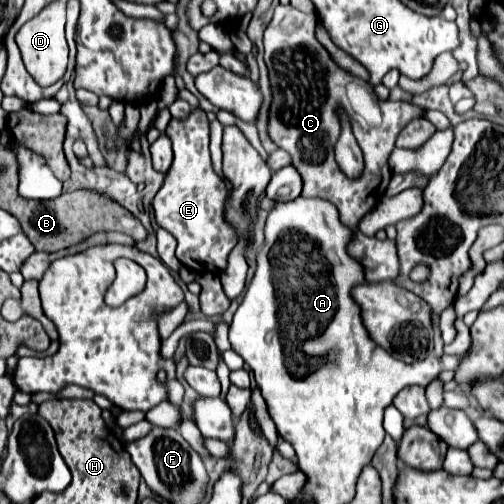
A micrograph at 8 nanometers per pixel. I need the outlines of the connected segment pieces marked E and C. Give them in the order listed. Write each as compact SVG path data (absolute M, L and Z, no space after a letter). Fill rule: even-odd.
M196 107L192 109L192 113L186 119L170 119L168 129L166 129L170 141L172 141L172 149L174 149L174 161L166 173L164 185L160 187L160 191L156 193L152 207L154 207L154 217L158 221L158 225L166 231L170 231L176 241L176 257L184 267L190 267L196 273L220 273L226 269L226 261L230 251L234 249L234 245L238 243L238 235L236 229L226 221L226 199L230 197L226 183L214 173L212 163L210 163L210 153L208 153L208 117L206 113Z
M278 5L272 21L268 23L268 27L264 31L264 49L266 49L264 59L266 59L266 65L268 65L268 71L270 71L270 83L272 83L272 91L274 91L274 101L272 101L272 107L270 107L270 137L278 147L282 147L284 151L288 151L292 155L292 165L300 171L300 175L304 179L302 195L332 201L340 211L340 219L348 227L356 229L356 223L366 213L370 213L370 209L374 209L386 193L386 187L392 179L388 159L394 151L394 141L396 141L398 133L406 127L408 121L424 115L424 109L420 105L412 103L412 107L410 107L410 103L400 101L400 103L392 105L390 109L384 109L384 125L370 127L360 115L356 115L352 111L352 107L348 103L348 97L346 97L346 83L350 81L352 75L348 71L344 71L340 65L336 65L332 61L332 57L328 55L328 51L324 49L324 45L316 39L314 21L316 21L314 13L308 15L308 13L298 11L292 5ZM338 109L344 109L348 113L350 123L352 123L352 133L356 135L356 141L358 141L358 145L364 153L366 169L364 169L364 175L356 181L344 177L344 173L338 169L338 165L334 161L334 145L336 145L336 141L342 133L342 121L338 117Z

